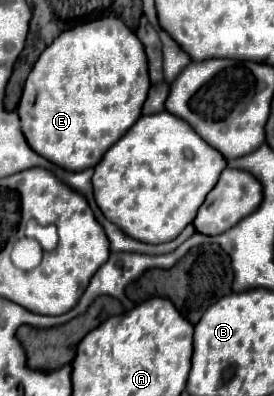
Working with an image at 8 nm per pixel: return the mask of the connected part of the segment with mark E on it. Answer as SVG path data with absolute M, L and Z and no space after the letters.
M105 16L71 30L59 34L51 46L47 46L31 74L27 76L21 102L17 106L17 114L21 118L21 132L31 144L31 148L47 158L49 162L71 170L81 172L93 168L99 158L137 122L141 116L141 108L149 90L149 72L147 72L147 56L143 44L137 36L125 26L123 20L115 16Z

